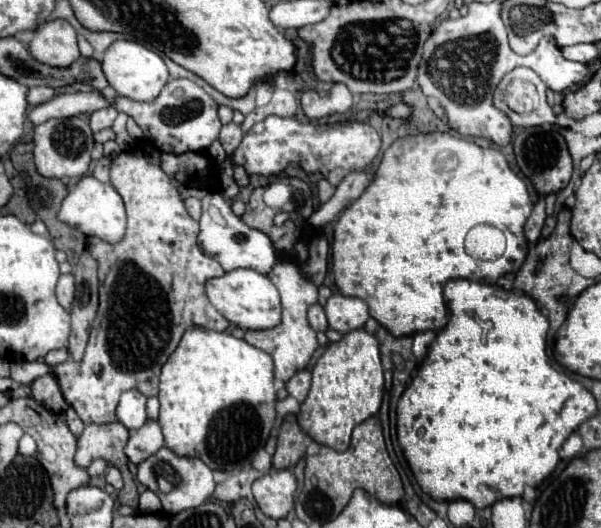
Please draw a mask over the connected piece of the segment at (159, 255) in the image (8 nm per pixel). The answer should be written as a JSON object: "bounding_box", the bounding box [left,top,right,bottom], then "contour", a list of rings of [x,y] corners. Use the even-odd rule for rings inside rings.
{"bounding_box":[53,152,229,424],"contour":[[[125,152],[125,156],[111,160],[111,184],[121,194],[127,208],[127,232],[117,244],[95,242],[93,236],[87,238],[87,250],[93,258],[99,264],[111,264],[111,268],[105,278],[99,280],[99,312],[93,322],[83,360],[67,360],[53,368],[65,400],[75,408],[85,424],[113,422],[117,400],[125,390],[141,388],[145,396],[157,396],[159,372],[189,326],[217,332],[225,332],[229,326],[205,296],[205,282],[209,278],[223,276],[223,268],[197,246],[199,224],[187,214],[171,178],[159,166],[149,164],[141,154]]]}

